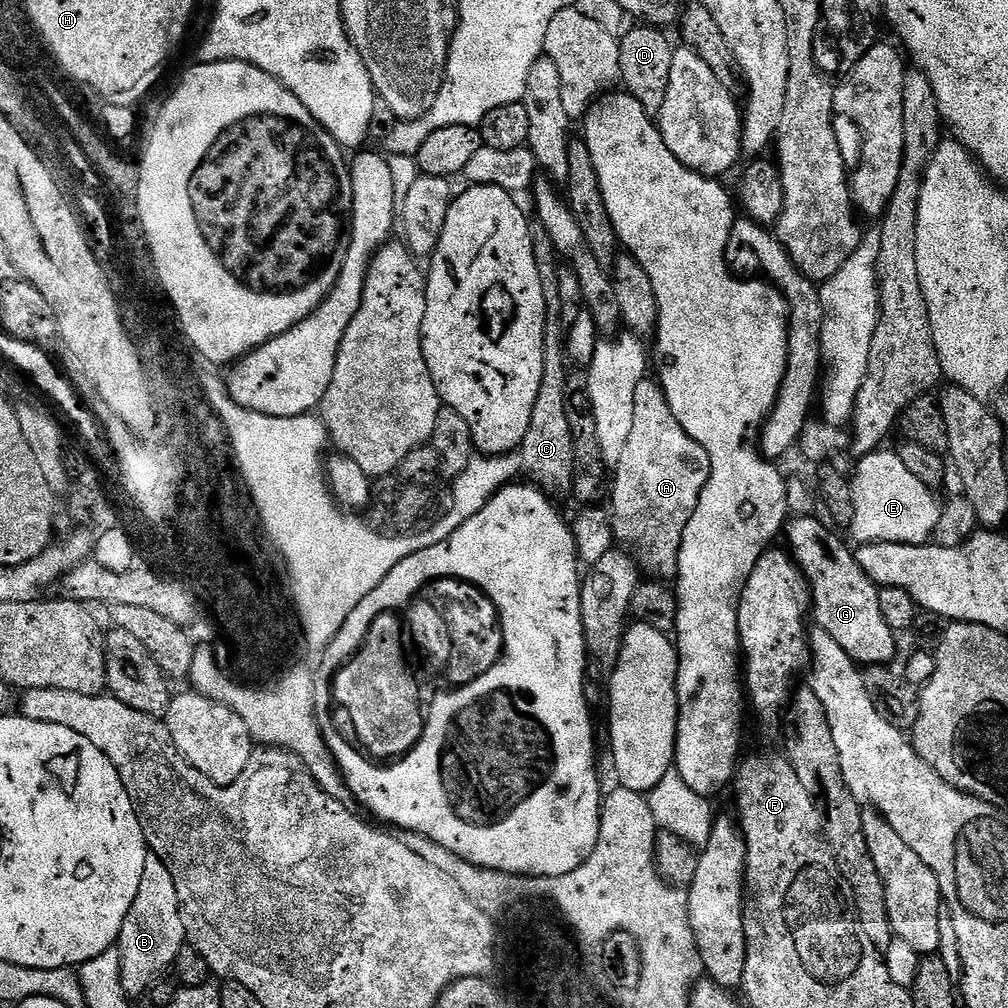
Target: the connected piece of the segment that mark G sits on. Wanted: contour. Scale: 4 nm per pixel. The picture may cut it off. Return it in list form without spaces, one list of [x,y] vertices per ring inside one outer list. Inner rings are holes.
[[[815,515],[798,516],[786,528],[787,547],[800,567],[810,593],[810,616],[816,619],[815,627],[826,630],[826,634],[830,634],[830,638],[834,638],[834,642],[838,642],[856,664],[891,665],[896,656],[898,636],[882,618],[879,606],[881,589],[866,575],[862,566],[858,566],[853,549],[848,549],[835,536],[835,531],[828,532],[829,525],[823,519],[816,519]]]

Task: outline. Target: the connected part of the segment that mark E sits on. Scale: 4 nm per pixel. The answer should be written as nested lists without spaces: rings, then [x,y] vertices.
[[[877,450],[859,457],[855,462],[856,464],[856,476],[851,477],[852,481],[852,493],[854,494],[854,518],[852,519],[852,527],[850,529],[850,535],[856,539],[857,545],[861,544],[877,544],[878,542],[894,542],[895,544],[927,544],[933,539],[933,532],[935,526],[938,524],[940,511],[942,507],[942,500],[936,497],[937,493],[926,486],[926,482],[921,482],[917,476],[910,474],[910,470],[906,470],[906,462],[902,462],[902,458],[898,458],[898,454],[895,450]]]

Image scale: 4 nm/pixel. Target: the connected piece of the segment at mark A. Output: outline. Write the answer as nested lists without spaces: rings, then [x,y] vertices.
[[[655,379],[638,382],[638,390],[634,390],[634,426],[614,472],[616,477],[610,480],[610,515],[615,543],[649,577],[675,577],[682,534],[698,506],[712,467],[706,450],[674,418],[674,410],[670,410],[670,402],[666,402],[666,394]]]

